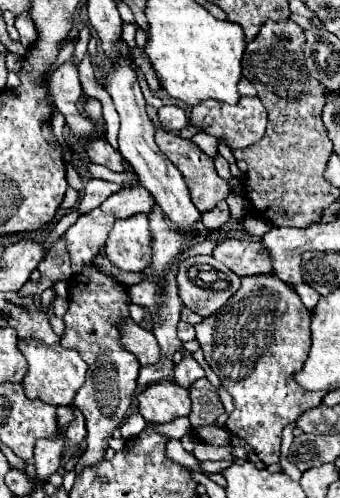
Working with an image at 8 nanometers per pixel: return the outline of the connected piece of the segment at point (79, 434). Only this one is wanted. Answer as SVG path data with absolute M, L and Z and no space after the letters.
M76 413L74 421L68 425L66 437L68 437L68 441L72 441L72 443L76 443L76 445L86 437L86 427L84 427L84 417L82 417L82 413Z

